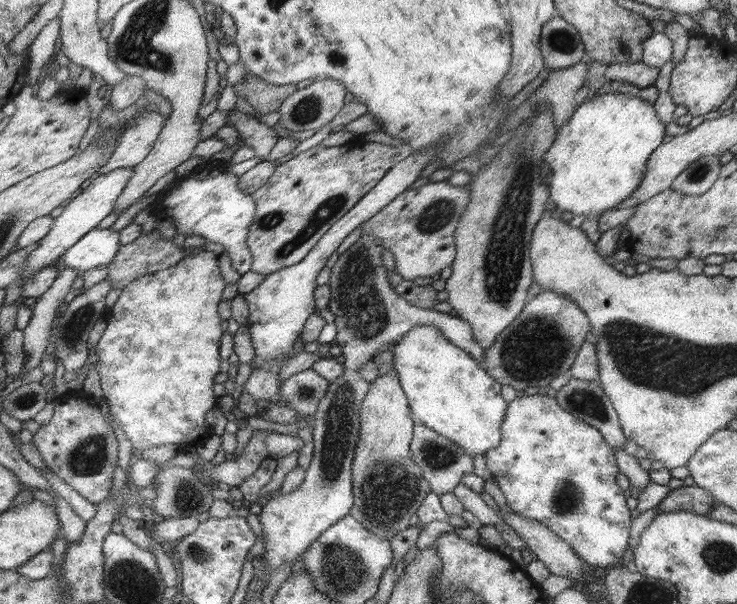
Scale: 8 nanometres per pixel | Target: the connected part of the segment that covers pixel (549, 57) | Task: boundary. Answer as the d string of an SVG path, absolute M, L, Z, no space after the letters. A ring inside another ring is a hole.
M554 17L542 27L541 51L545 70L559 70L579 64L585 46L578 30L561 17Z

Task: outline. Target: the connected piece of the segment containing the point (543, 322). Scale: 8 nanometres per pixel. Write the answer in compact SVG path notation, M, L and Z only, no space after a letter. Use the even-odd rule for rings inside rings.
M542 290L532 297L525 312L485 350L483 364L503 385L517 391L532 392L541 386L548 386L554 378L572 368L588 332L591 332L589 317L576 302L563 294Z

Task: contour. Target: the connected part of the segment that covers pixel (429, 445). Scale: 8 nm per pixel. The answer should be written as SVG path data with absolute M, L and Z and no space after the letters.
M422 422L414 425L413 440L409 447L412 451L414 463L421 467L422 475L425 476L426 481L433 488L433 492L438 496L453 492L456 486L461 484L460 481L464 478L464 475L470 474L474 470L473 458L465 453L461 446L450 442L449 438L439 435Z

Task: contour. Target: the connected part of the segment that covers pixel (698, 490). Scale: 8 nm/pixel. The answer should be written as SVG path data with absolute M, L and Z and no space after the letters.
M694 484L671 490L657 507L660 513L690 511L694 512L694 515L707 515L714 510L716 504L720 502L710 496L706 490Z

